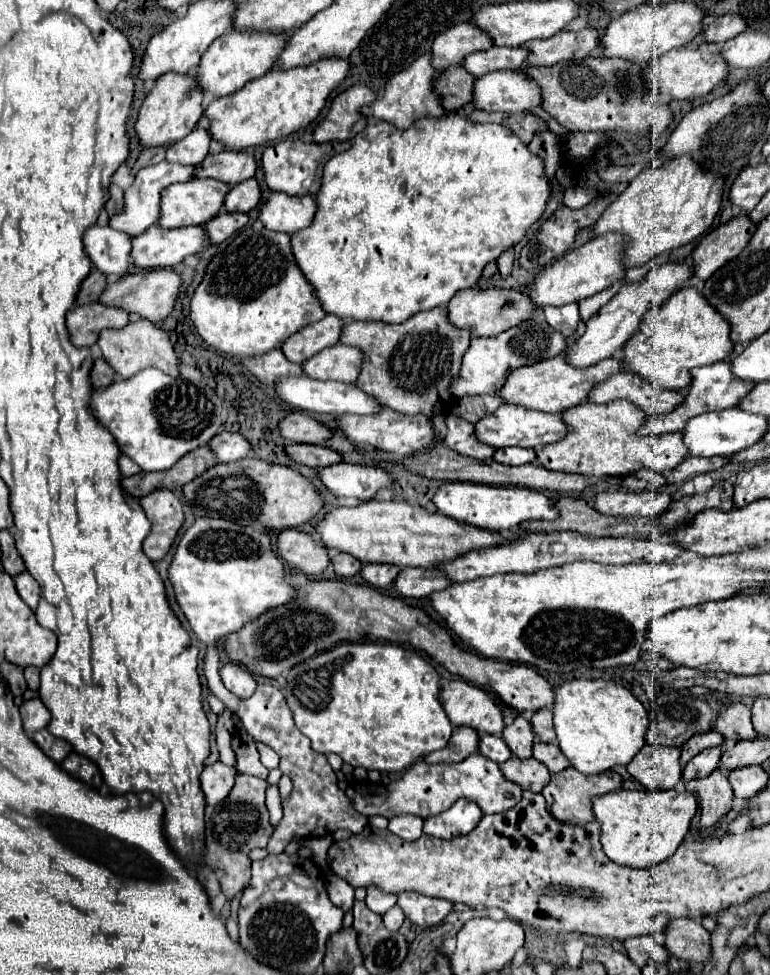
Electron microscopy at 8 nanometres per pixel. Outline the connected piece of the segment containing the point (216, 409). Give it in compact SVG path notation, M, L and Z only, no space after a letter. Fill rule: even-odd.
M145 368L127 380L115 380L91 396L91 412L115 438L119 450L143 472L169 470L183 454L207 442L223 424L223 408L215 390Z

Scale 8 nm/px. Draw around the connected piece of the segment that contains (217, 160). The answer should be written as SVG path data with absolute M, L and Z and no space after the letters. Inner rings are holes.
M219 152L207 154L201 164L195 166L197 178L215 178L223 184L235 186L247 178L253 178L257 162L247 152Z

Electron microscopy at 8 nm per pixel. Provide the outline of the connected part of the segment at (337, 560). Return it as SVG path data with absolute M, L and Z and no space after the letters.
M337 554L337 556L333 558L333 570L335 570L335 574L345 576L345 578L357 574L357 572L361 570L361 566L363 566L363 564L361 564L357 558L353 558L351 554Z

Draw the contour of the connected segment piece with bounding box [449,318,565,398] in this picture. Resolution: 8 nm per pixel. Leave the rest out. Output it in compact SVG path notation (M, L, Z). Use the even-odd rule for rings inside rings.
M541 318L525 320L497 336L471 338L471 346L463 356L459 374L451 380L449 392L455 398L475 396L475 394L495 394L495 390L499 390L503 386L503 382L511 370L553 358L563 350L563 346L565 346L565 336L561 332L557 332L555 328L551 328L545 318L543 320Z

